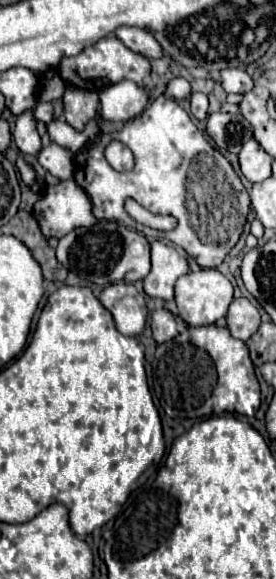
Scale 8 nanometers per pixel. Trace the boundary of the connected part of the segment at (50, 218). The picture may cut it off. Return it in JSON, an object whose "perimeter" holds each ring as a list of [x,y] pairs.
{"perimeter":[[[73,180],[47,186],[41,192],[33,214],[37,216],[41,232],[47,238],[61,238],[75,228],[91,226],[97,222],[91,216],[89,196]]]}

